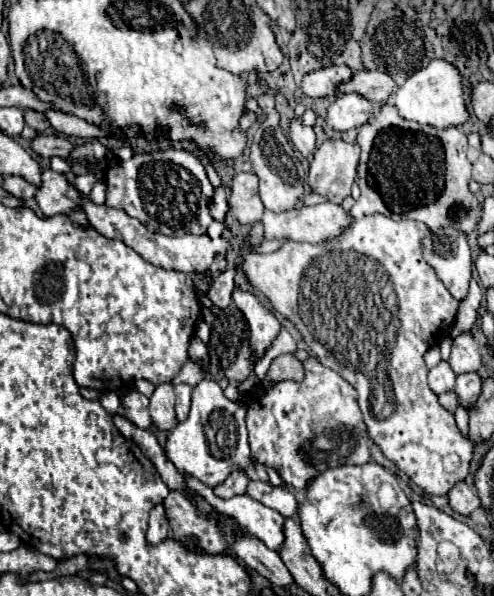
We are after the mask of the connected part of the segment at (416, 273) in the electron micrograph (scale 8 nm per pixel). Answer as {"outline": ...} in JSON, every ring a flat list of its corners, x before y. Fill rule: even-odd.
{"outline":[[374,213,354,219,344,233,334,239,316,245,286,241,274,253,248,253,244,259,238,257,236,267,270,299,276,311,298,327,320,363,336,369,358,391,364,423,382,453,424,493,444,495,456,481,466,479,474,443,460,435,454,415,438,403,436,393,432,393,426,383,428,367,424,353,430,345,438,345,450,335,458,311,458,301,448,293,434,267,430,267,422,255,422,239,428,233,430,229,420,221,394,221]]}

